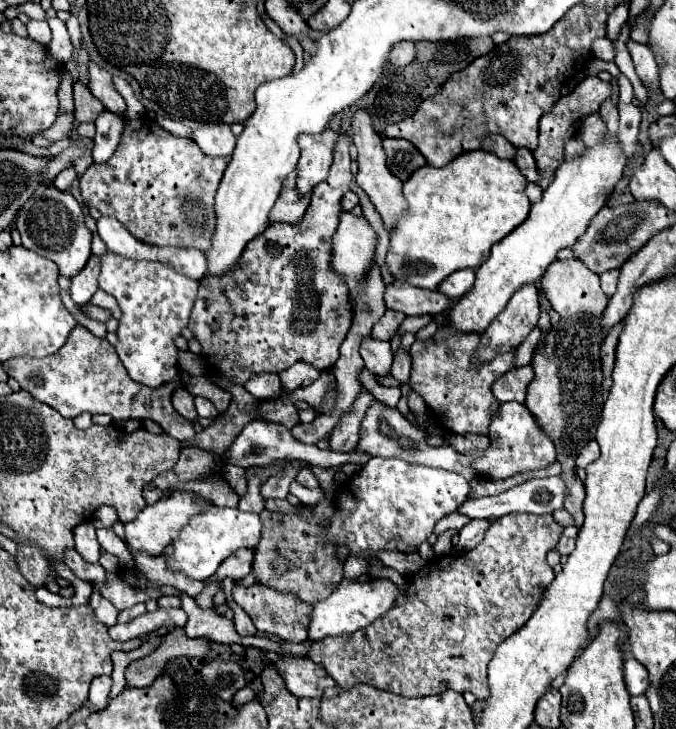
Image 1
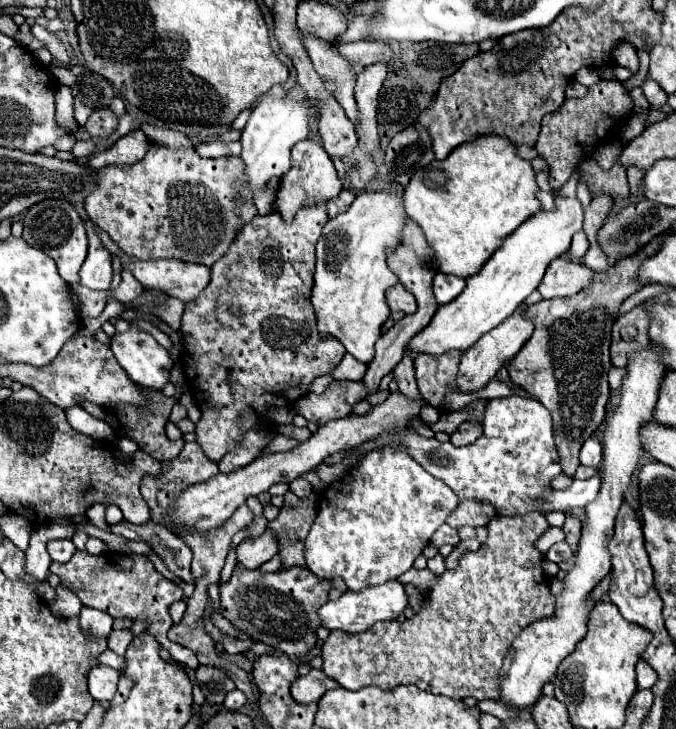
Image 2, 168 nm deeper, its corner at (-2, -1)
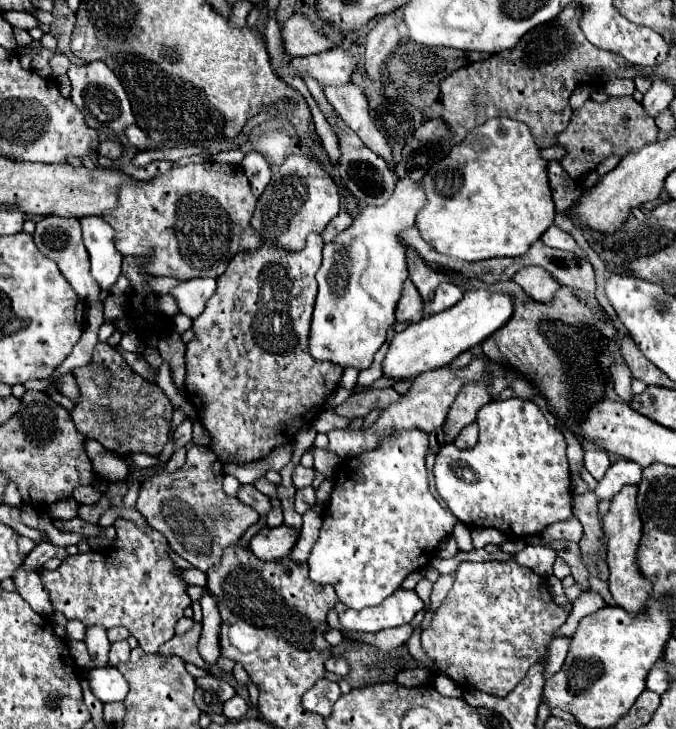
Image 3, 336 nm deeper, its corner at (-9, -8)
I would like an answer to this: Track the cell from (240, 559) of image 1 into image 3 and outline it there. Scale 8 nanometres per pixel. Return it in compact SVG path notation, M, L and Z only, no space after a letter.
M280 525L276 529L264 527L260 533L252 537L250 551L262 561L278 561L290 553L296 539L298 533L286 525Z

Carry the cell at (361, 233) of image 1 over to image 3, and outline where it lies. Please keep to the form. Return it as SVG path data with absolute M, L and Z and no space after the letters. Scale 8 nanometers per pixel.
M400 179L392 197L380 207L364 207L354 223L338 233L334 241L324 245L322 267L316 273L318 297L310 329L310 355L320 361L332 361L342 367L370 367L374 353L386 341L386 331L396 323L396 305L402 295L402 285L408 279L406 271L406 243L402 231L414 227L416 213L424 205L424 189L412 179Z

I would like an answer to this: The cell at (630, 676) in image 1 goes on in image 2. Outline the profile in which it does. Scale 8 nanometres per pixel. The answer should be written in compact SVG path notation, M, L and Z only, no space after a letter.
M639 660L637 662L637 688L651 688L655 682L657 682L655 670L645 660Z

